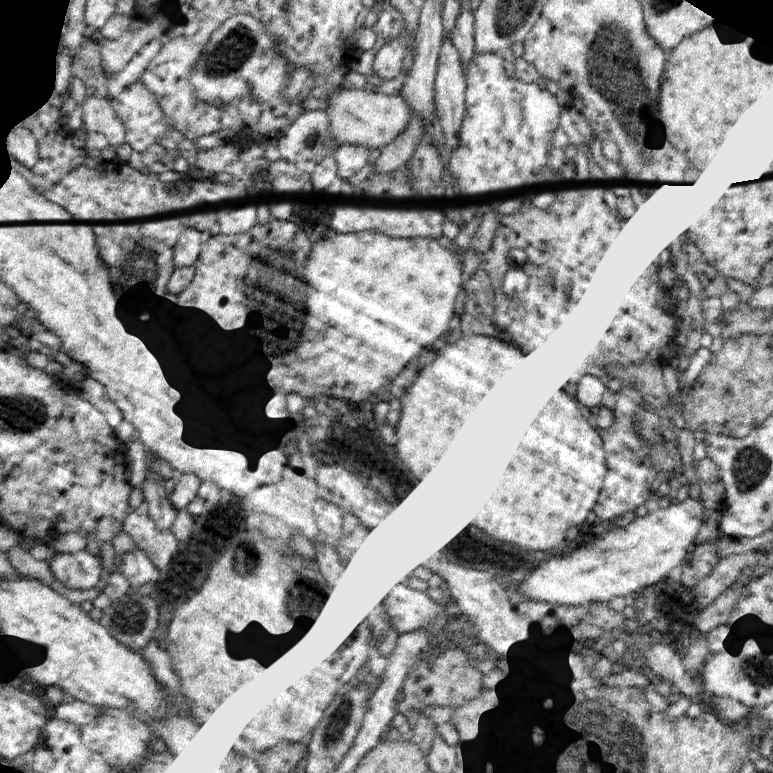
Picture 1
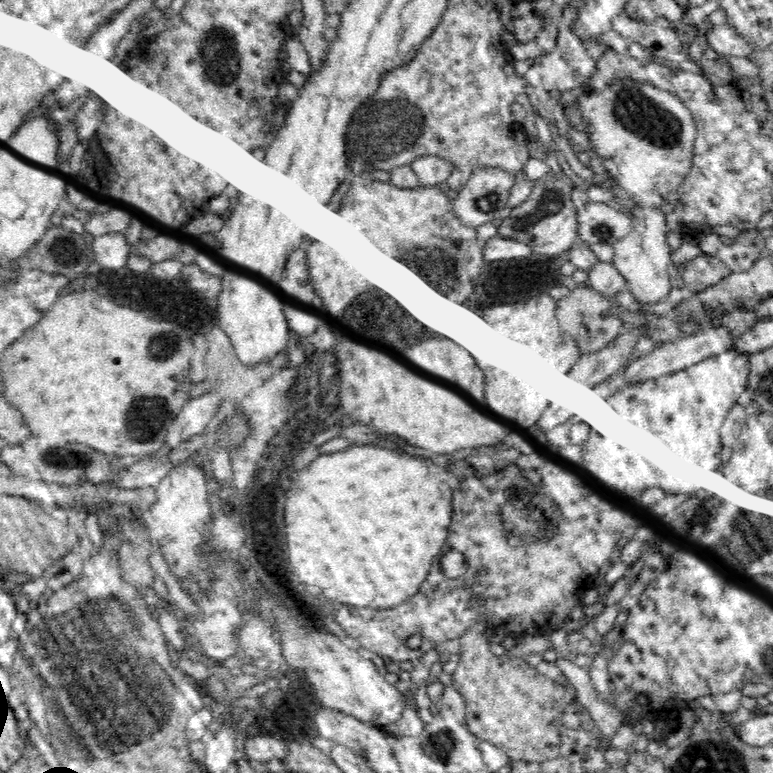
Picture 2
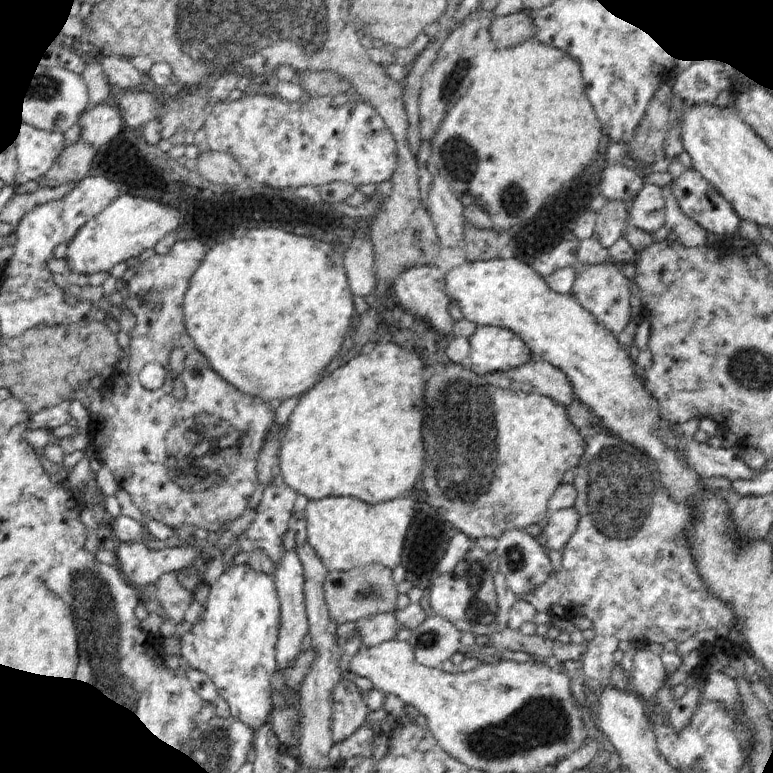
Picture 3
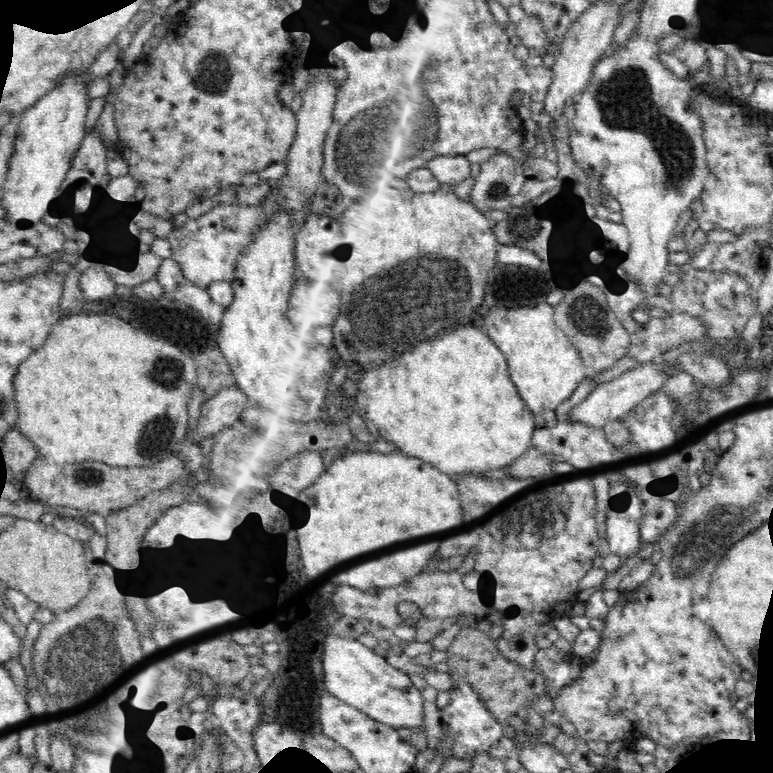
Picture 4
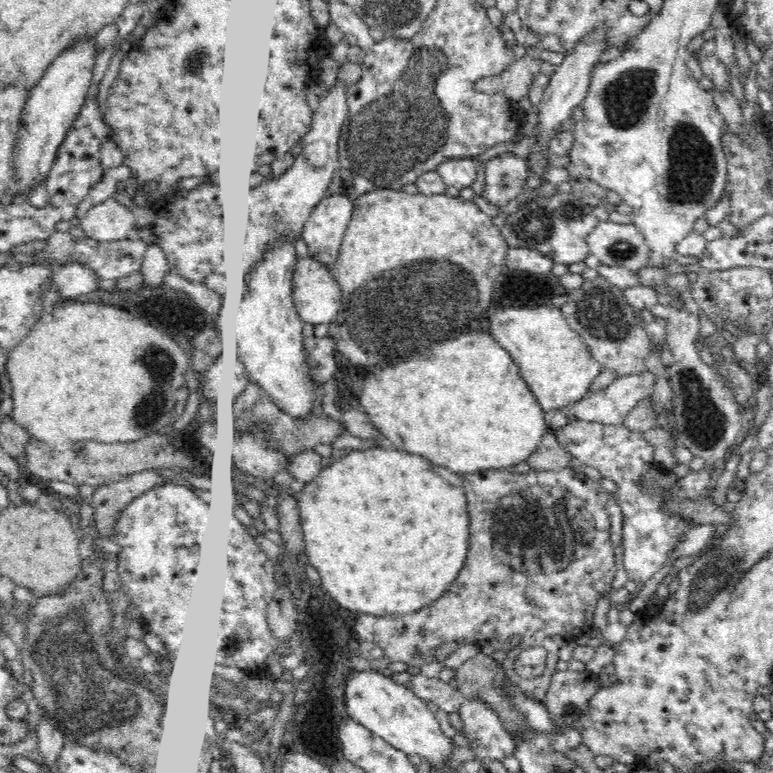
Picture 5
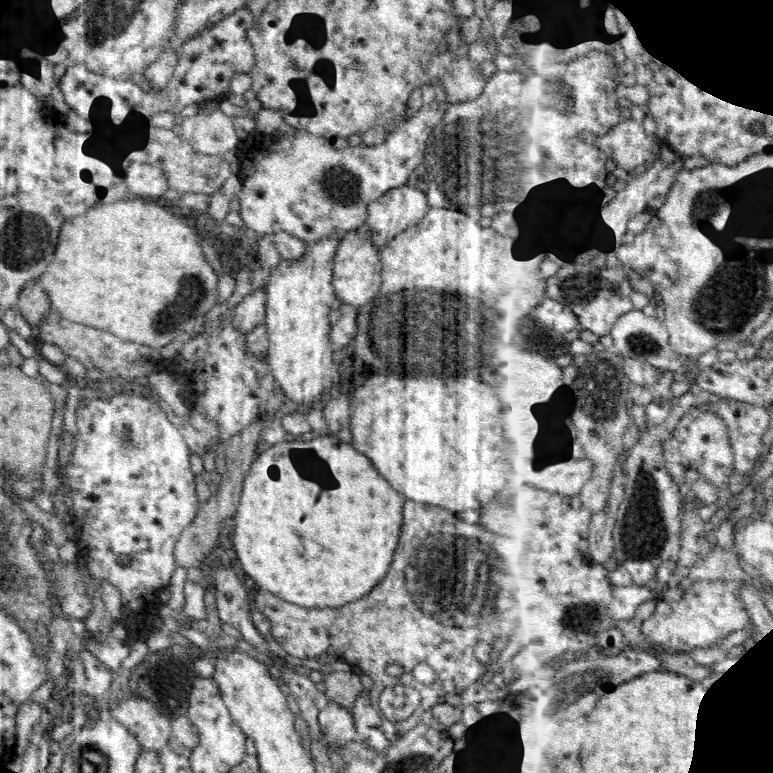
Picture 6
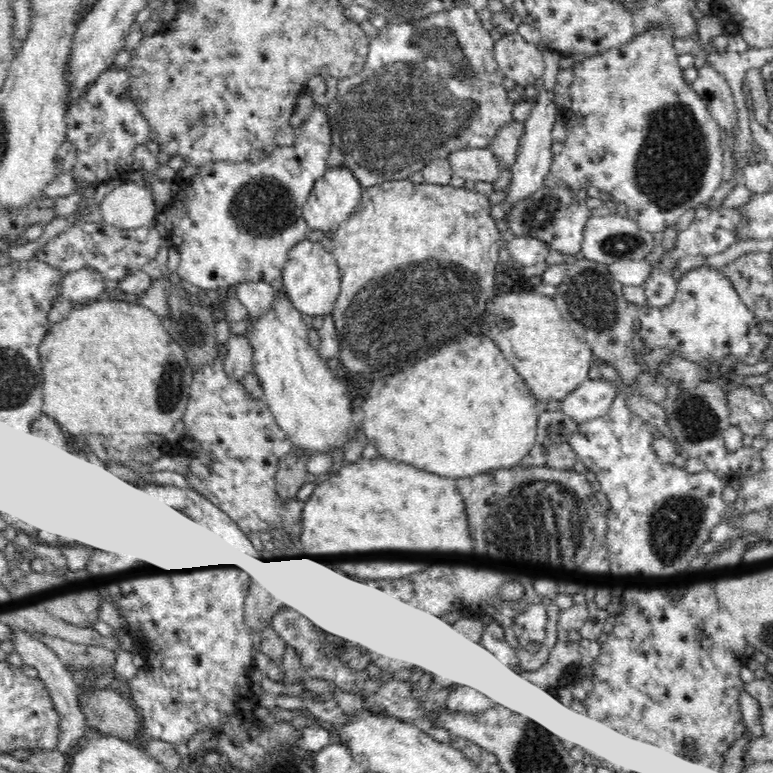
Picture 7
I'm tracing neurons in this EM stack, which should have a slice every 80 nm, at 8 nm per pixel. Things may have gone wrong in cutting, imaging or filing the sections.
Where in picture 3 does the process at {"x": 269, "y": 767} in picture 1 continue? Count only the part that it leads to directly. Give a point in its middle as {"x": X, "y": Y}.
{"x": 506, "y": 32}

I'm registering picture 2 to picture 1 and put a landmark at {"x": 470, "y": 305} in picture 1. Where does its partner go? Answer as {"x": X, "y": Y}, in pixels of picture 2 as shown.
{"x": 470, "y": 459}

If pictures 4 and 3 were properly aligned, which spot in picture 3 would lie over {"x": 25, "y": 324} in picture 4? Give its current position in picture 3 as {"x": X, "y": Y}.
{"x": 607, "y": 92}

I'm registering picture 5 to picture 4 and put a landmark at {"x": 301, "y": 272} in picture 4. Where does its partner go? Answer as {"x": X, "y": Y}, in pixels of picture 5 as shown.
{"x": 306, "y": 258}

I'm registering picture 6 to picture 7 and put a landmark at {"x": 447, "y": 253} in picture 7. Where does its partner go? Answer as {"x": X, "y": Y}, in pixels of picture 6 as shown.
{"x": 487, "y": 301}

